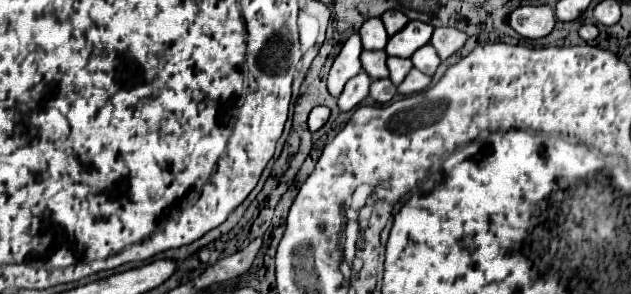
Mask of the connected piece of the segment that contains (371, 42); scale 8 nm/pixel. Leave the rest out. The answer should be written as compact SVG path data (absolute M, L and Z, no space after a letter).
M380 18L366 20L358 34L362 38L362 48L364 50L384 50L386 42L388 42L388 34L386 34Z

